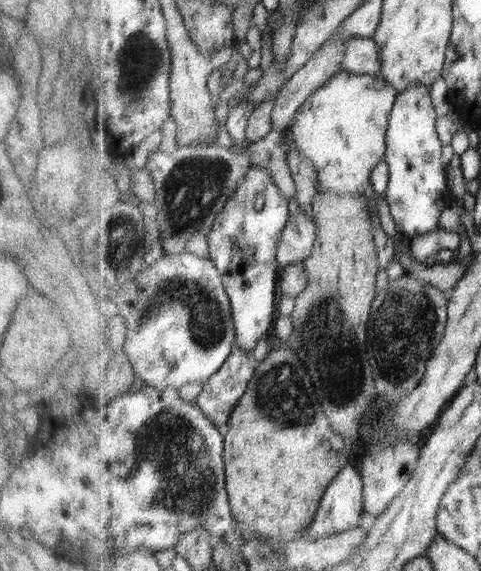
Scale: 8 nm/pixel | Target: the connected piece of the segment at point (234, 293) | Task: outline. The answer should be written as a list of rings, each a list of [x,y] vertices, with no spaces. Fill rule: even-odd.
[[[251,168],[238,183],[223,211],[208,234],[209,258],[217,265],[232,304],[236,324],[236,347],[252,351],[265,338],[275,320],[278,245],[289,220],[289,200],[282,194],[272,173]]]

